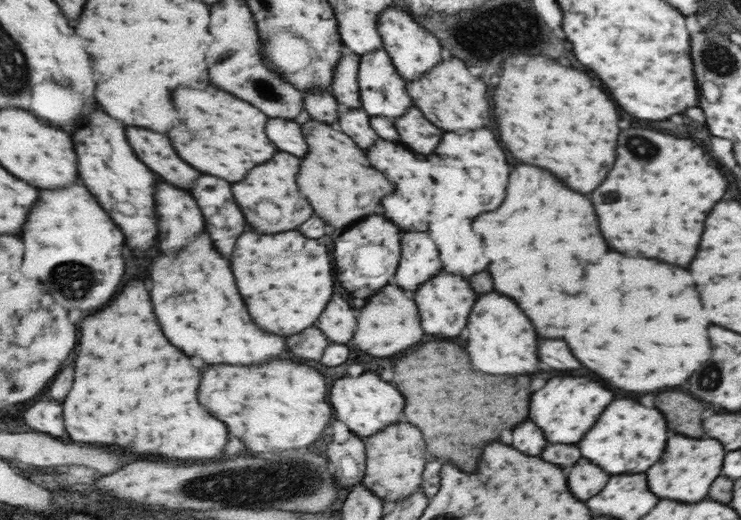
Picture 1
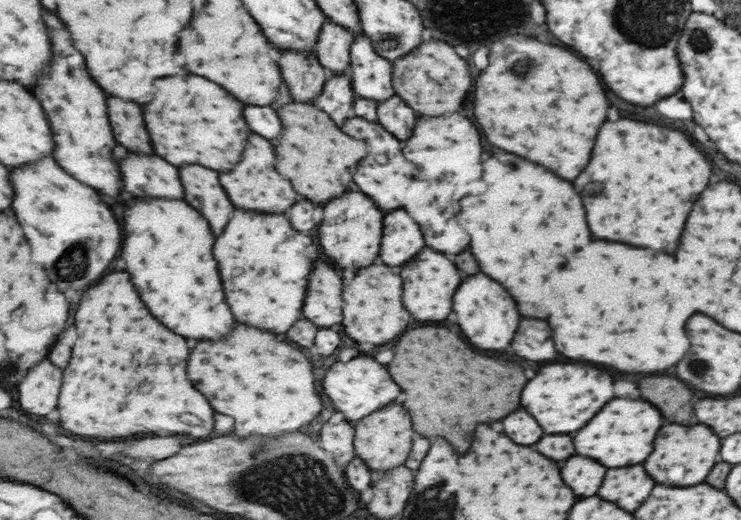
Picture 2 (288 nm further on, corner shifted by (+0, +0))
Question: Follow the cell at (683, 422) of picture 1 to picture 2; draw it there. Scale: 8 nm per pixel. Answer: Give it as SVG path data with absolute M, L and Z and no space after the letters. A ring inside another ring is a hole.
M645 376L637 382L639 394L643 400L649 400L651 404L657 404L661 412L665 412L665 418L675 424L689 424L691 422L691 394L675 378L665 376Z

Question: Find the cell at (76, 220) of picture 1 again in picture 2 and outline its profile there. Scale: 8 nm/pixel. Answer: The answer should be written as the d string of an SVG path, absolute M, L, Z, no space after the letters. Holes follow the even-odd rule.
M45 158L33 166L13 170L13 186L17 192L13 208L25 232L29 234L29 224L33 224L39 234L43 234L43 224L47 228L49 244L35 244L41 250L33 252L39 252L37 262L43 264L49 278L61 286L61 292L69 288L85 290L101 280L123 248L123 234L121 224L101 200L99 192L69 176L55 158Z

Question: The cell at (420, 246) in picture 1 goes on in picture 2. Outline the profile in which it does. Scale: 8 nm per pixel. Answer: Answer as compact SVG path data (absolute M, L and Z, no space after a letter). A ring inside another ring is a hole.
M405 212L385 214L385 240L381 240L381 260L389 266L401 266L423 248L419 226Z

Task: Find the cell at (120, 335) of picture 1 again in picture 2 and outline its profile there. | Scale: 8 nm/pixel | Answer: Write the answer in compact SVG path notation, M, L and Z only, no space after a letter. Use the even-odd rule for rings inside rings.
M119 272L119 274L105 276L105 280L101 280L97 286L93 286L89 292L85 292L85 300L81 302L75 320L77 320L75 324L79 328L79 342L77 342L77 346L73 350L73 360L71 360L69 368L65 370L65 382L63 382L61 402L59 402L61 422L71 434L91 436L91 438L109 438L109 440L111 438L125 438L125 436L133 436L133 434L149 434L149 432L151 434L193 434L191 438L207 438L209 434L213 434L213 430L215 430L215 410L211 408L209 400L193 386L193 382L187 376L189 348L187 348L185 338L171 332L157 318L153 318L153 314L149 312L149 308L141 300L135 284L131 282L129 272Z

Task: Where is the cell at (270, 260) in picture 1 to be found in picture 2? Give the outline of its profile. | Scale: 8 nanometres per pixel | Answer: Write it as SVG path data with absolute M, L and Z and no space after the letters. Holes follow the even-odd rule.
M237 210L225 234L217 238L215 252L221 264L229 304L239 322L283 334L297 318L301 318L301 306L307 292L305 282L313 262L305 250L311 244L313 240L293 230L281 214Z

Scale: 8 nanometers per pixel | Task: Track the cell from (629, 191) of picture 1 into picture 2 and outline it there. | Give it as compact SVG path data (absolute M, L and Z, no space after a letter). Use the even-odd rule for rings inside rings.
M617 120L605 122L589 168L571 184L575 192L585 196L593 236L673 254L683 222L697 196L707 188L709 176L709 164L681 132L635 120Z

